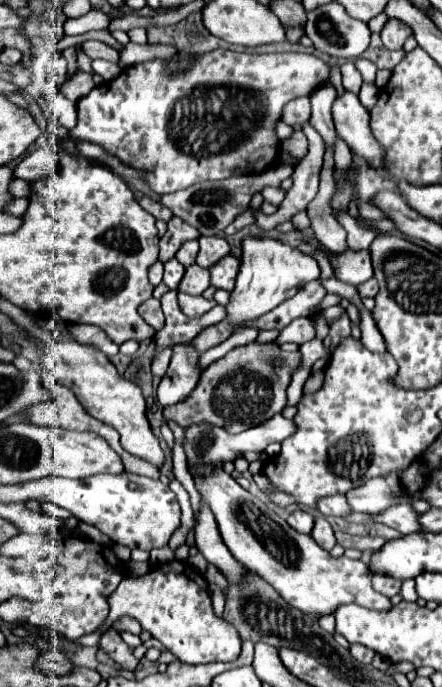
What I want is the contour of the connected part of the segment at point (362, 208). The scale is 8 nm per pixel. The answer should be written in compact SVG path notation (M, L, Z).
M368 203L359 204L359 214L365 219L378 220L386 219L386 214L375 206Z

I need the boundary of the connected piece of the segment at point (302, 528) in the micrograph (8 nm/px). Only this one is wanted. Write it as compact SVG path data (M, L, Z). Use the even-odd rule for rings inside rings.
M296 508L296 510L290 514L288 524L290 524L294 530L298 530L298 532L310 534L310 530L312 530L312 526L314 526L314 518L312 518L312 516L310 516L306 510Z

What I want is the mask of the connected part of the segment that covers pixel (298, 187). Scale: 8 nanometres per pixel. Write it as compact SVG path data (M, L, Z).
M310 122L302 124L302 132L308 138L308 154L296 164L294 174L292 174L294 184L288 190L282 204L278 206L278 214L262 214L260 212L260 206L264 202L262 194L258 192L256 196L252 196L250 210L252 210L252 214L256 218L256 226L260 230L269 230L278 223L291 220L295 214L304 210L304 206L308 206L310 200L314 200L314 196L318 192L318 176L320 176L320 170L322 170L324 142L320 140L320 134L316 130L312 130Z

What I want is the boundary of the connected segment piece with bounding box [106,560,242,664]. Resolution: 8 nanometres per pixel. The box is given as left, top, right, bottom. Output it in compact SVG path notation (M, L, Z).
M172 560L152 568L144 576L126 576L108 596L108 604L110 616L106 622L106 630L122 616L136 618L144 630L148 630L178 660L186 664L230 662L236 660L240 654L242 642L236 628L214 616L206 578L202 574L196 574L186 562Z

